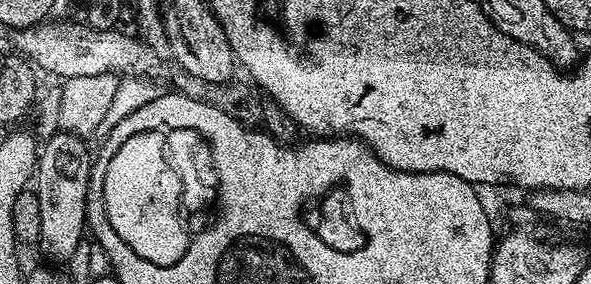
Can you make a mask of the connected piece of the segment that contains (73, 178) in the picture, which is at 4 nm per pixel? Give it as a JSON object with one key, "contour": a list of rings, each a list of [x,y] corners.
{"contour":[[[55,132],[43,139],[34,171],[34,189],[38,196],[38,213],[42,215],[42,232],[38,249],[56,264],[67,263],[74,250],[86,238],[88,181],[94,176],[92,158],[83,137]]]}

